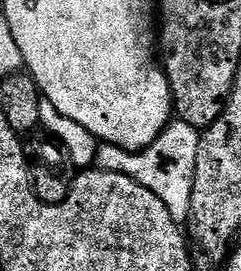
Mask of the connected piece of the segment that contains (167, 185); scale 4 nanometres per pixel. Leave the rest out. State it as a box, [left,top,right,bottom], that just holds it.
[93,121,200,224]

